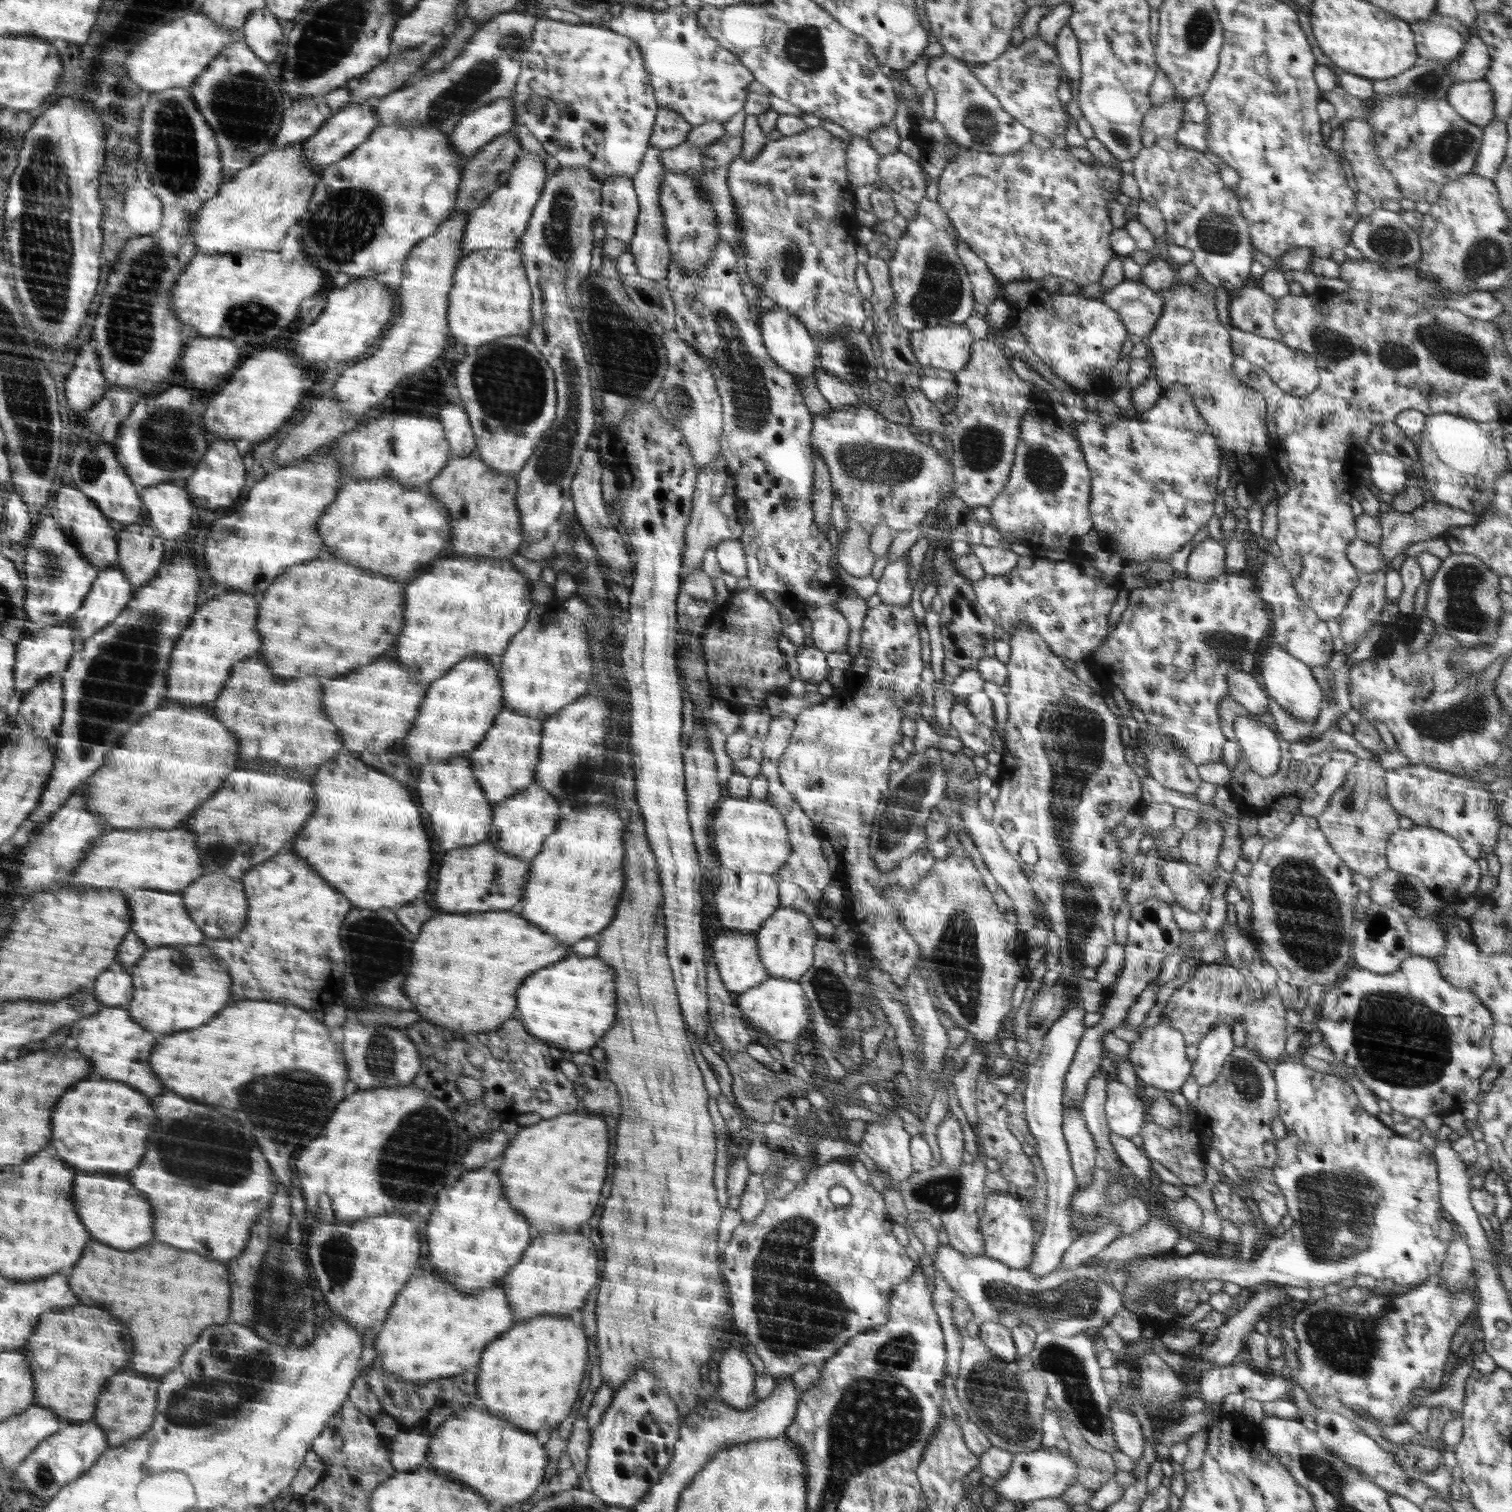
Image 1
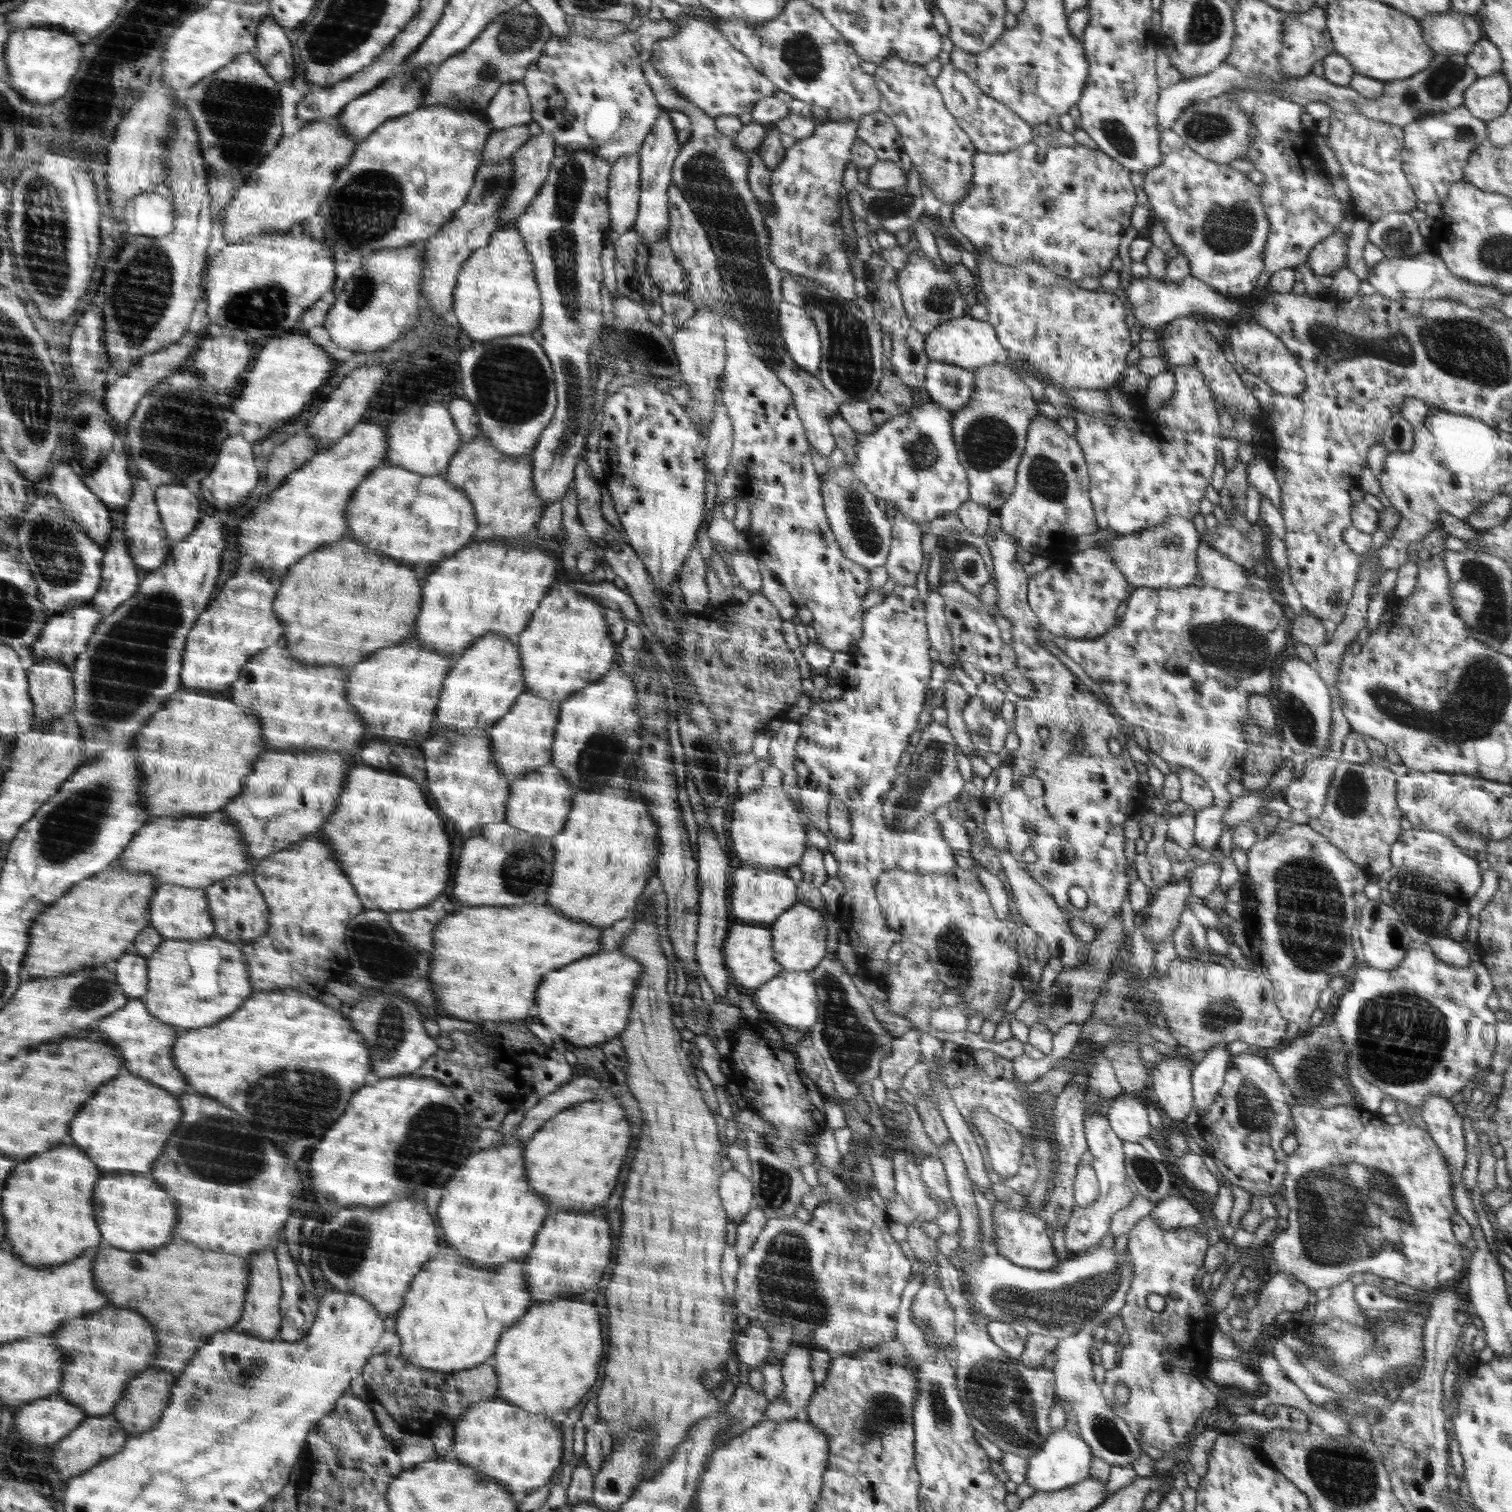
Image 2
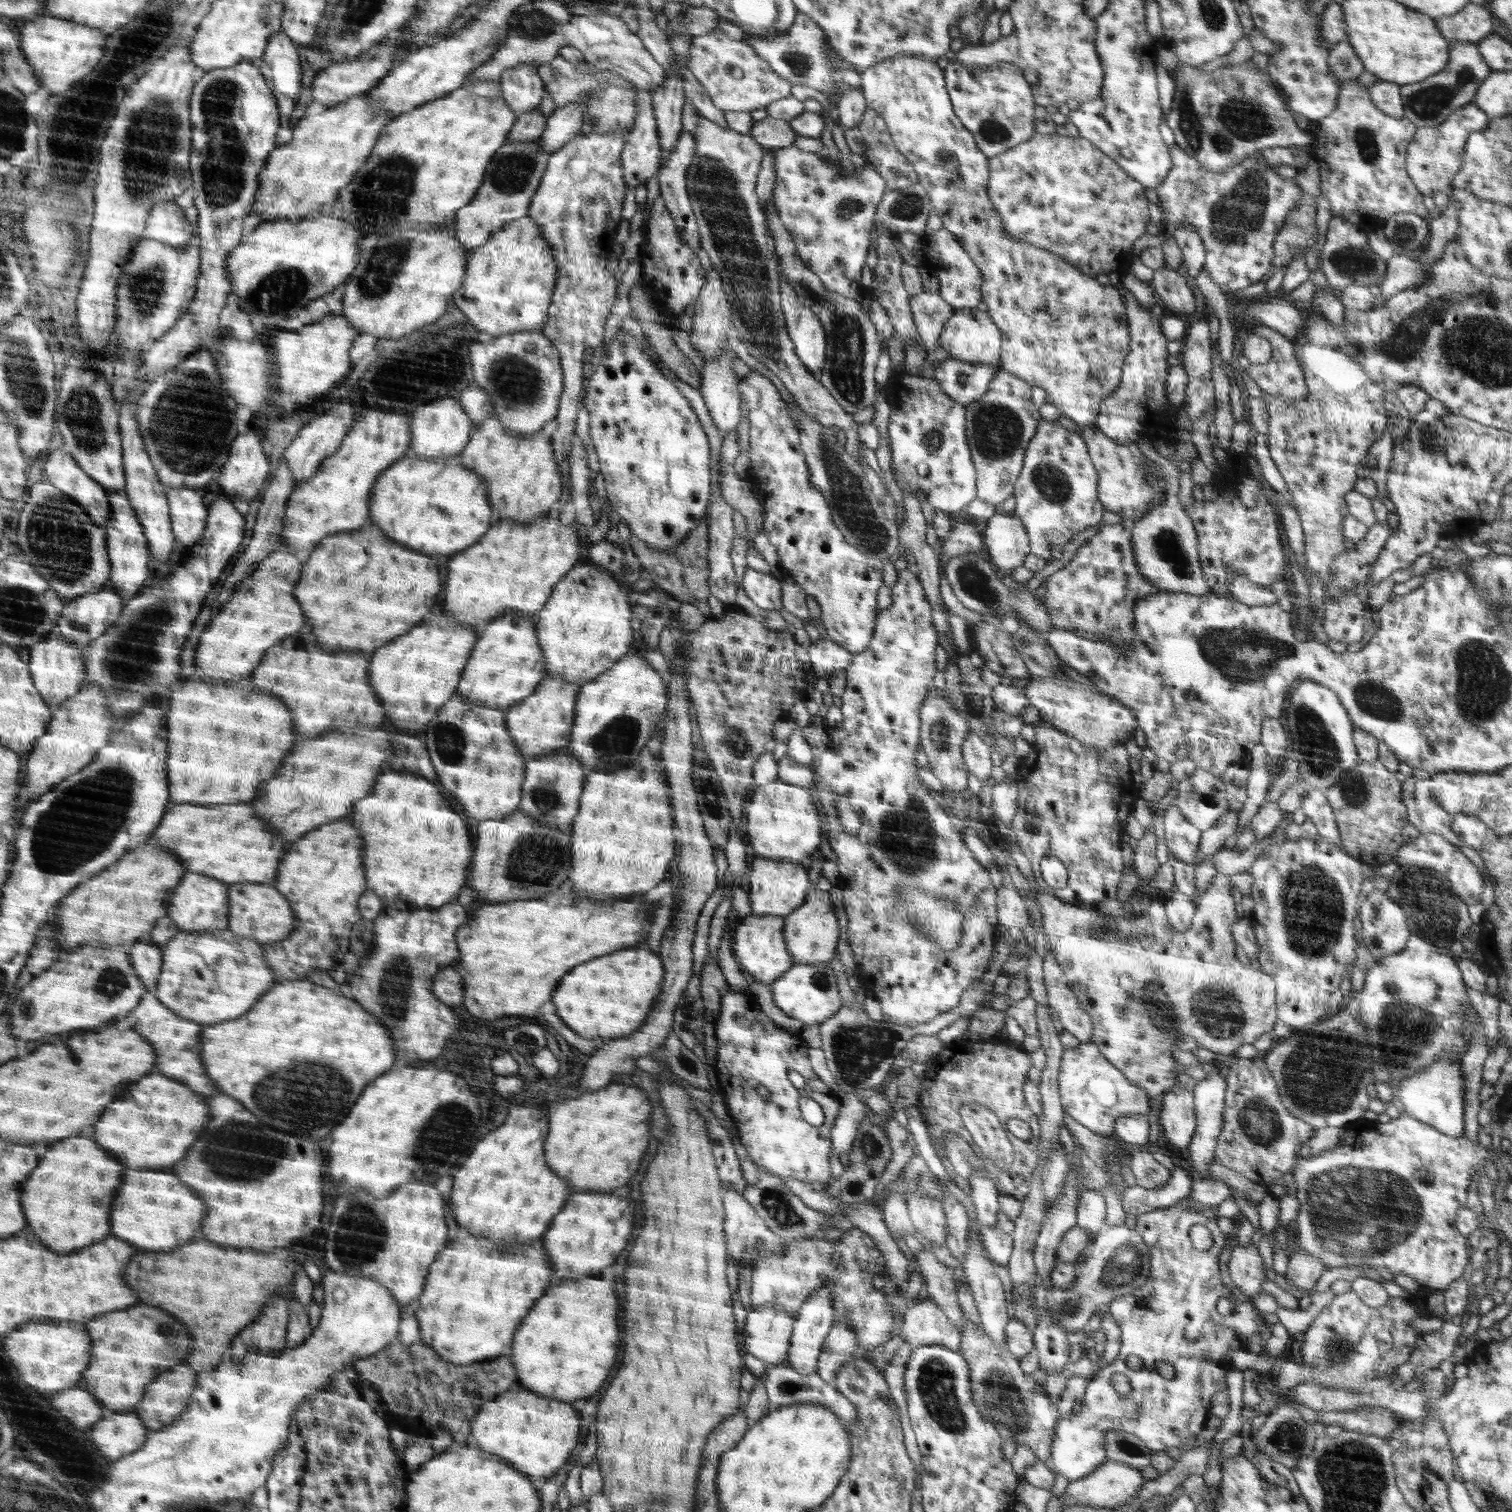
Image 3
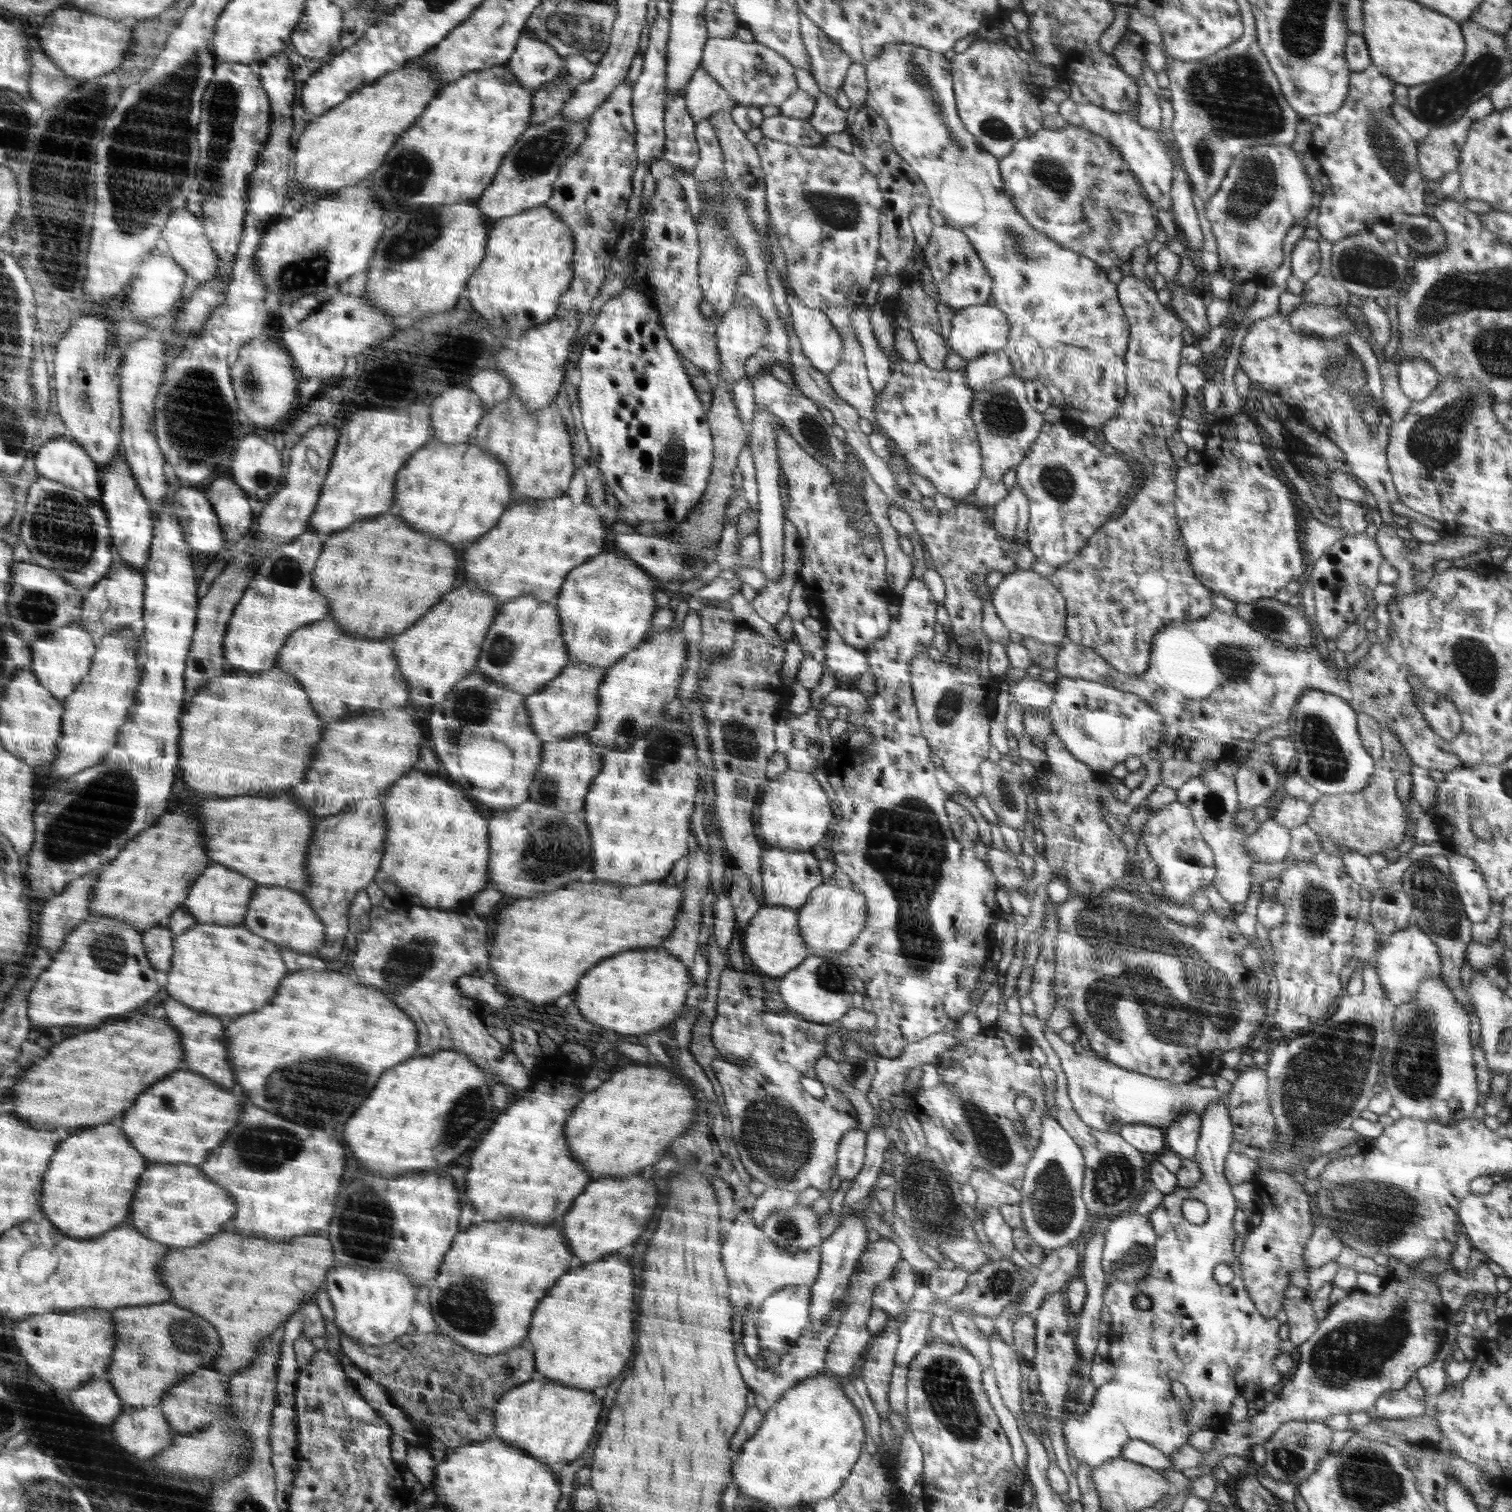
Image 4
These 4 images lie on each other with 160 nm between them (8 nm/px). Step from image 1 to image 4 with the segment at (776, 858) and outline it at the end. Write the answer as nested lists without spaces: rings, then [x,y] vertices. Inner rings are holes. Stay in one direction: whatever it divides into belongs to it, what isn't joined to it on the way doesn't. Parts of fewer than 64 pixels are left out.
[[[789,769],[778,779],[772,779],[768,790],[764,791],[763,804],[757,814],[760,837],[764,838],[765,845],[784,850],[810,851],[812,846],[816,846],[824,838],[832,820],[828,796],[816,782],[814,774]]]

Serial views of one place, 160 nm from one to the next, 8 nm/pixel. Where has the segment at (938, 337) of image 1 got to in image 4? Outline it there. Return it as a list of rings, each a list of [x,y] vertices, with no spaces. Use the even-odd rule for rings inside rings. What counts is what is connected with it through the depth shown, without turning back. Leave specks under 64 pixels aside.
[[[983,305],[967,306],[956,310],[956,314],[951,319],[950,350],[954,350],[957,355],[967,361],[975,360],[987,353],[998,351],[1007,344],[1010,325],[1004,311],[998,306]]]

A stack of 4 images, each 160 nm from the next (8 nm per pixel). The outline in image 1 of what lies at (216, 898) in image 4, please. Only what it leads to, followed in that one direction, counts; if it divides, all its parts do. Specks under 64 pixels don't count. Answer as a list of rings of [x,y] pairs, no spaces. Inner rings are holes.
[[[136,889],[128,892],[127,902],[134,911],[131,932],[139,936],[147,950],[165,945],[198,945],[207,938],[198,923],[192,919],[190,911],[186,909],[184,895],[180,891]]]

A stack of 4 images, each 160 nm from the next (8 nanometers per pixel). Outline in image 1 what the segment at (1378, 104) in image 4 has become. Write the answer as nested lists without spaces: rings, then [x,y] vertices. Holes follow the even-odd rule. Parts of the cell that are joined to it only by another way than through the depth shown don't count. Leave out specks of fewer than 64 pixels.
[[[1360,118],[1344,119],[1341,123],[1344,123],[1340,125],[1344,126],[1343,150],[1346,158],[1350,161],[1359,190],[1367,194],[1378,209],[1382,209],[1381,202],[1384,200],[1398,202],[1402,200],[1403,194],[1398,190],[1390,171],[1383,166],[1383,162],[1376,154],[1371,125]]]

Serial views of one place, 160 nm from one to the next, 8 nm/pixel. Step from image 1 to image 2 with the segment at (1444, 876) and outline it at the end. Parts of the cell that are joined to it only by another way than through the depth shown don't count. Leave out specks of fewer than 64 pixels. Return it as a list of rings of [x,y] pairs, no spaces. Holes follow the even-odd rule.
[[[1432,830],[1403,831],[1398,841],[1392,846],[1389,857],[1391,866],[1398,870],[1403,867],[1414,868],[1414,870],[1420,870],[1420,872],[1431,876],[1452,903],[1467,905],[1481,885],[1482,870],[1478,867],[1477,858],[1473,859],[1464,854],[1450,838]]]

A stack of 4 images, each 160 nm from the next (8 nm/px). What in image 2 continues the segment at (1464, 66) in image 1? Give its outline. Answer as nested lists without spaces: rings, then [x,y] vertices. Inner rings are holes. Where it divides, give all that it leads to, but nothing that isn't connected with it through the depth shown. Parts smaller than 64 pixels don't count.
[[[1486,38],[1480,39],[1466,54],[1468,66],[1478,77],[1484,78],[1498,73],[1503,65],[1498,47]]]

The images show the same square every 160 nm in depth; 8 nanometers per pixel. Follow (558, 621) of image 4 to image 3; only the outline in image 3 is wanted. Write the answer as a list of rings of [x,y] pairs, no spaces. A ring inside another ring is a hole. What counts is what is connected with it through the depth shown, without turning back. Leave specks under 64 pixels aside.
[[[513,610],[490,621],[479,632],[456,694],[472,704],[506,712],[510,706],[527,700],[545,679],[546,657],[538,639],[538,621]]]

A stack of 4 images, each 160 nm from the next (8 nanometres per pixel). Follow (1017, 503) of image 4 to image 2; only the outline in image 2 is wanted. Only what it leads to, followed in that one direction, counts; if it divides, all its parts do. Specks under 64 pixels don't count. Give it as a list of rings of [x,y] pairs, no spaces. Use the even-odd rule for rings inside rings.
[[[993,527],[994,540],[988,543],[992,556],[997,588],[997,605],[1005,618],[1012,623],[1011,647],[1016,653],[1018,672],[1028,678],[1036,692],[1028,698],[1020,698],[1016,702],[1016,713],[1012,731],[1018,735],[1020,744],[1013,750],[1014,756],[1010,768],[1014,775],[1014,786],[1010,792],[999,800],[1004,833],[1008,838],[1009,853],[1020,862],[1036,882],[1043,886],[1054,902],[1065,910],[1067,917],[1078,916],[1086,920],[1096,933],[1111,922],[1116,914],[1121,914],[1121,906],[1127,892],[1129,882],[1126,874],[1127,861],[1124,847],[1128,844],[1124,836],[1124,828],[1134,816],[1146,797],[1146,786],[1138,780],[1139,773],[1126,748],[1127,736],[1118,720],[1110,714],[1109,709],[1091,690],[1068,669],[1056,655],[1044,647],[1042,636],[1035,631],[1041,625],[1039,618],[1033,613],[1027,601],[1028,577],[1022,565],[1016,561],[1017,539],[997,527]],[[1040,728],[1048,729],[1050,738],[1042,740],[1038,735]],[[1110,738],[1121,744],[1120,752],[1112,754],[1108,746]],[[1026,776],[1036,776],[1042,780],[1043,794],[1030,797],[1020,787],[1020,780]],[[1028,824],[1032,824],[1036,836],[1030,838],[1026,832]],[[1072,886],[1084,889],[1089,900],[1084,909],[1074,907],[1068,899],[1068,890]]]

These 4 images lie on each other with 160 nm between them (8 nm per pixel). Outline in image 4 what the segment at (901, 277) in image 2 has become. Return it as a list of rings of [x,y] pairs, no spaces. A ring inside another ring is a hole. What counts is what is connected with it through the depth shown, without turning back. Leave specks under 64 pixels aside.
[[[930,325],[910,327],[920,359],[923,364],[934,370],[944,369],[948,351],[943,338]]]

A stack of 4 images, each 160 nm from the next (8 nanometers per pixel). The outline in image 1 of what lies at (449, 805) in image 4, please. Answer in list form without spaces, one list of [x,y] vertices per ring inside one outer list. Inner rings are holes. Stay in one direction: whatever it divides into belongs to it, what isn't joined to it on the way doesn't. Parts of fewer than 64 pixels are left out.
[[[345,751],[317,765],[317,768],[314,775],[316,818],[312,818],[306,830],[303,829],[292,840],[292,851],[300,856],[304,854],[304,858],[308,858],[308,862],[312,862],[312,866],[316,866],[316,870],[336,886],[336,890],[344,890],[344,894],[348,894],[348,898],[352,898],[360,908],[380,910],[412,902],[430,882],[434,856],[420,808],[418,804],[412,804],[414,798],[410,792],[400,784],[400,780],[368,766],[357,755]]]

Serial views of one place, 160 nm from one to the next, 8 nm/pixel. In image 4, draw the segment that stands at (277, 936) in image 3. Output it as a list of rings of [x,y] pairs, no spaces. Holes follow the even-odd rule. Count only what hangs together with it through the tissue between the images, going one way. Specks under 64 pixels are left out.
[[[259,885],[250,900],[250,908],[242,924],[277,945],[306,954],[313,954],[322,946],[325,937],[324,925],[308,901],[300,892],[281,886]]]

